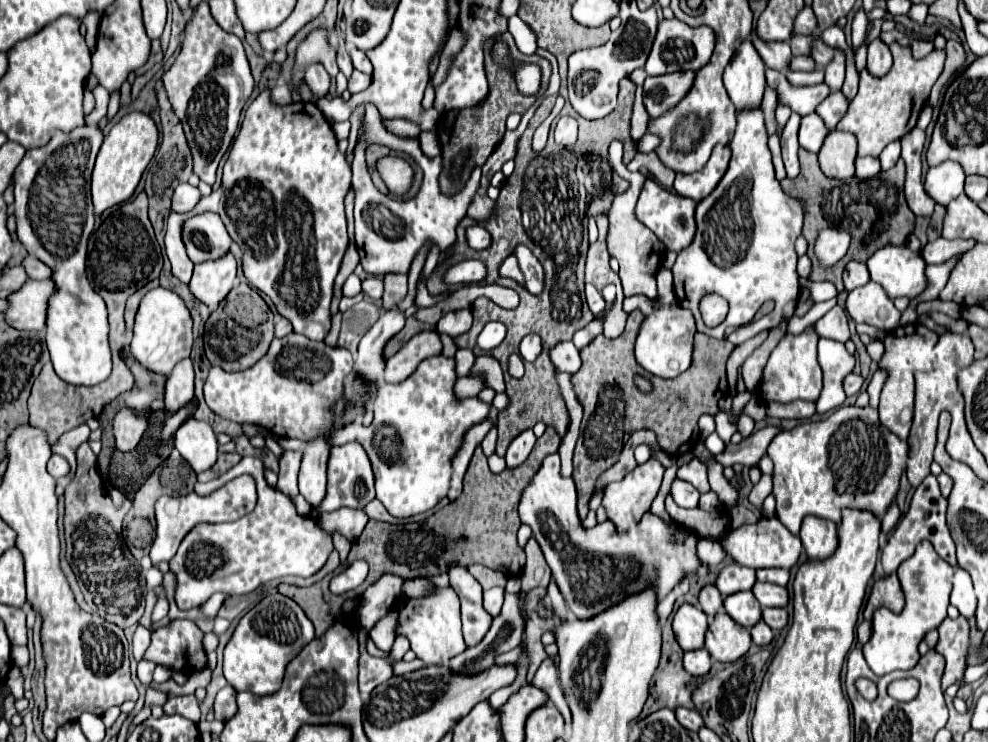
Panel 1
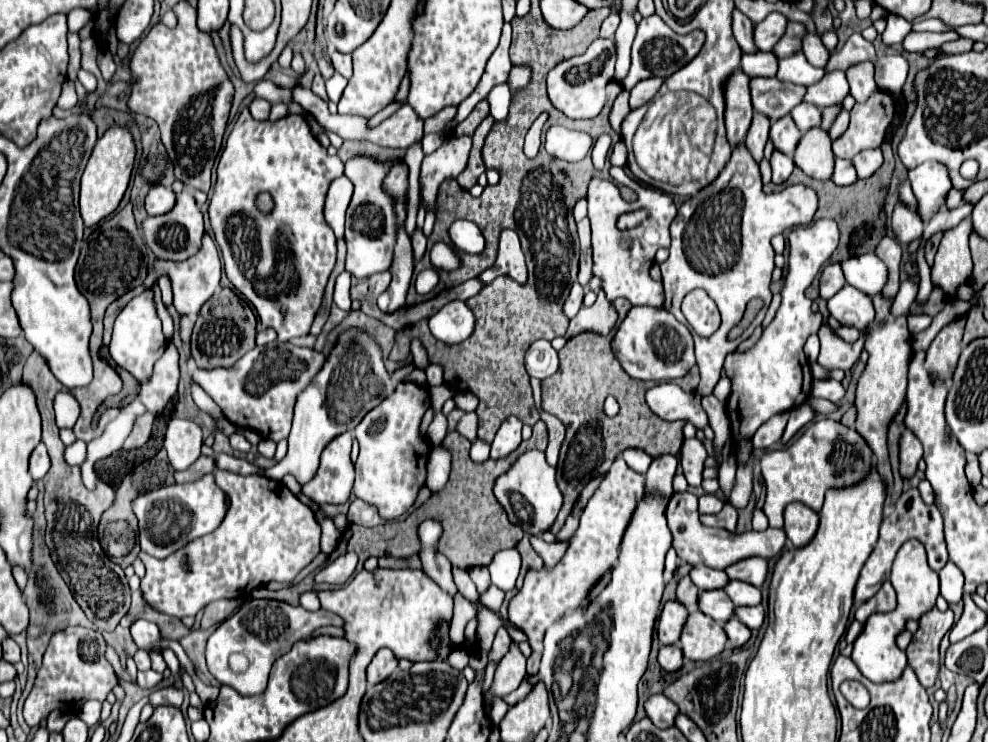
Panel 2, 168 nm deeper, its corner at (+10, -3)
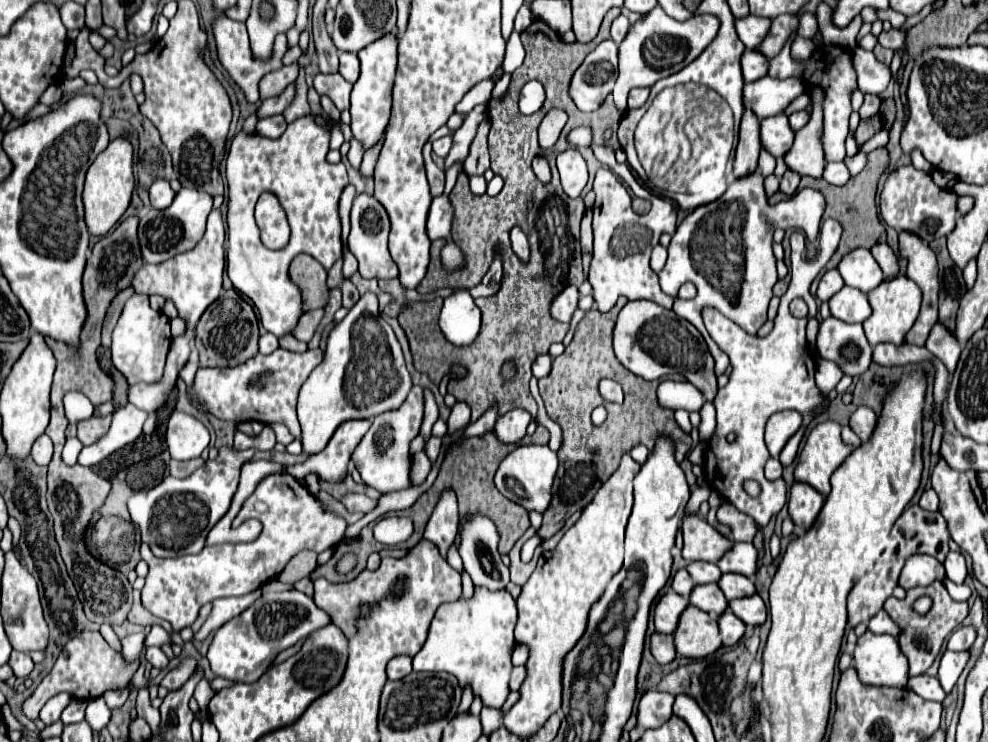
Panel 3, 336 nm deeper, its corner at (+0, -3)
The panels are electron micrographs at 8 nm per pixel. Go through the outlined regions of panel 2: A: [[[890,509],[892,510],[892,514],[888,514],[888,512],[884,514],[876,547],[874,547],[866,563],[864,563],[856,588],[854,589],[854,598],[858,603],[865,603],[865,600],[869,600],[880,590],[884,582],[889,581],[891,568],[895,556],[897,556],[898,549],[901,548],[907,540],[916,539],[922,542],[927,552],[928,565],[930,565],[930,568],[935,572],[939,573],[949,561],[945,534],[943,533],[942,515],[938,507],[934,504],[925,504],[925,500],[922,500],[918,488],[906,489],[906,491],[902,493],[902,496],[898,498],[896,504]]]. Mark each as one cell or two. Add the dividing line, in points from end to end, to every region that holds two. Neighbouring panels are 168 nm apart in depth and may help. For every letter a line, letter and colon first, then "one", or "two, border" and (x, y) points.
A: one

